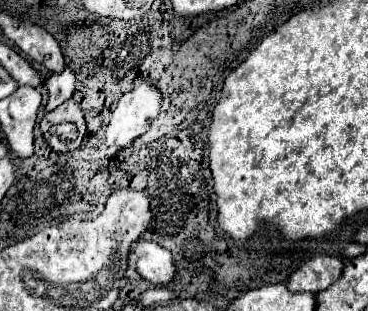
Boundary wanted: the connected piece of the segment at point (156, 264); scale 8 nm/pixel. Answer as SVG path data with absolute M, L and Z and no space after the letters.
M139 239L135 243L133 249L135 255L135 265L137 265L137 273L147 279L149 283L155 285L163 285L163 283L171 283L177 279L177 269L173 263L173 255L163 249L161 245L157 245L155 241L143 241Z

